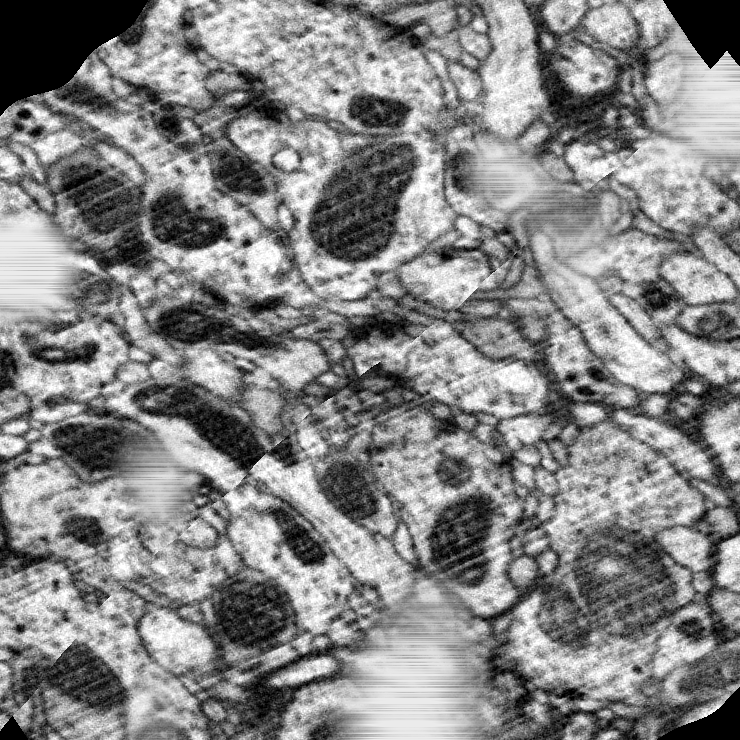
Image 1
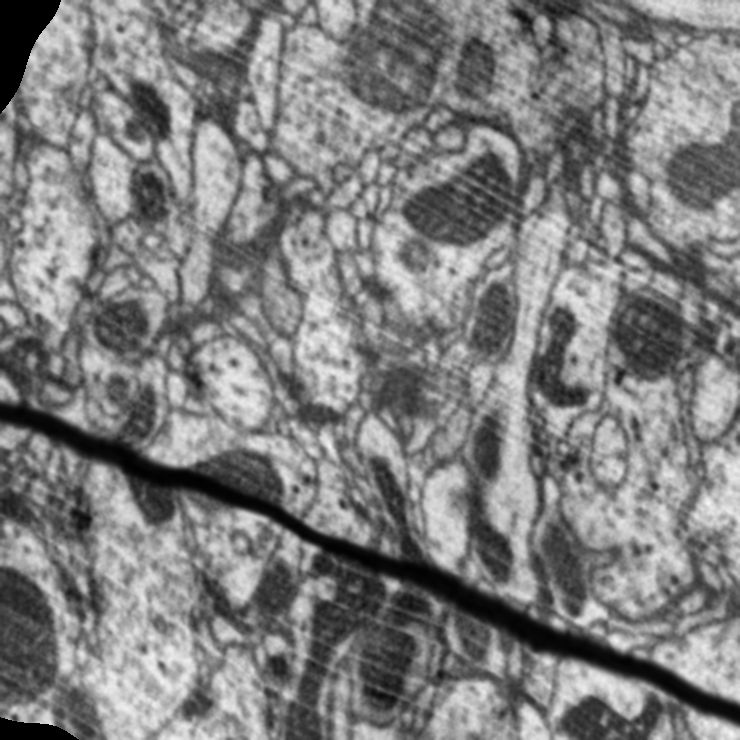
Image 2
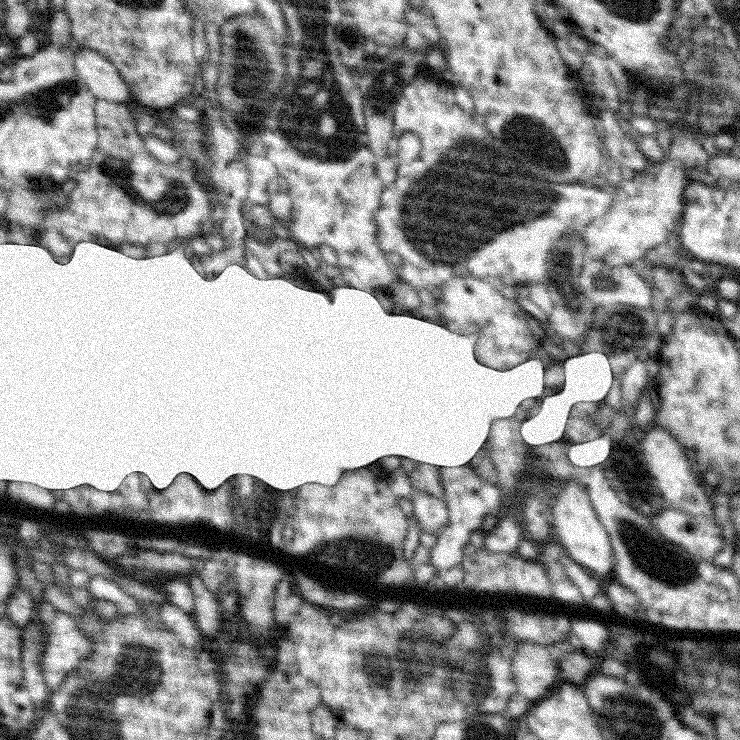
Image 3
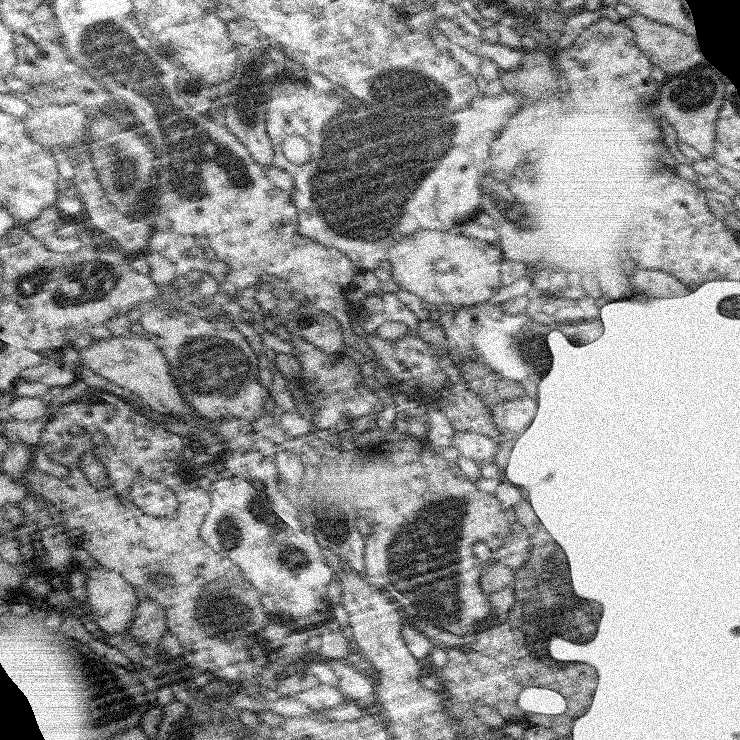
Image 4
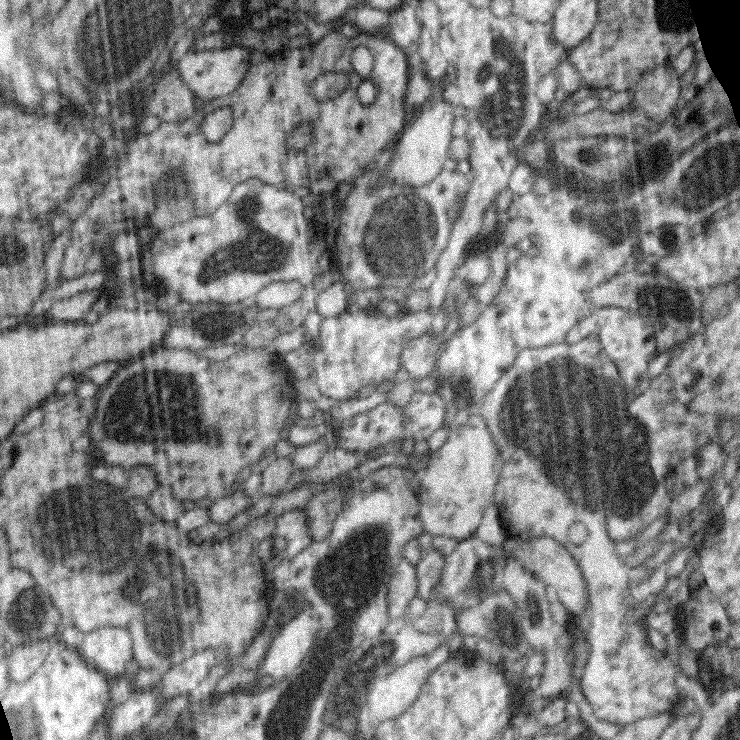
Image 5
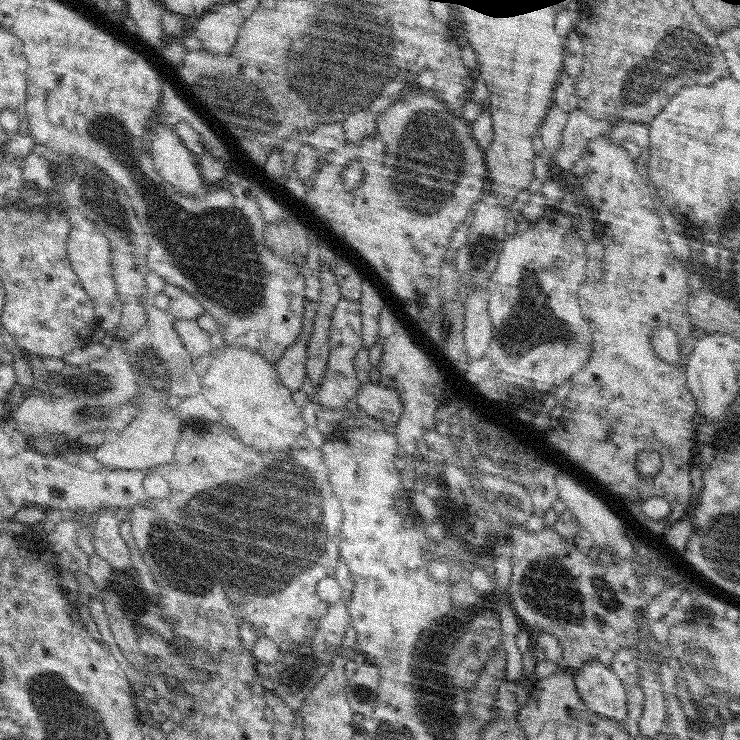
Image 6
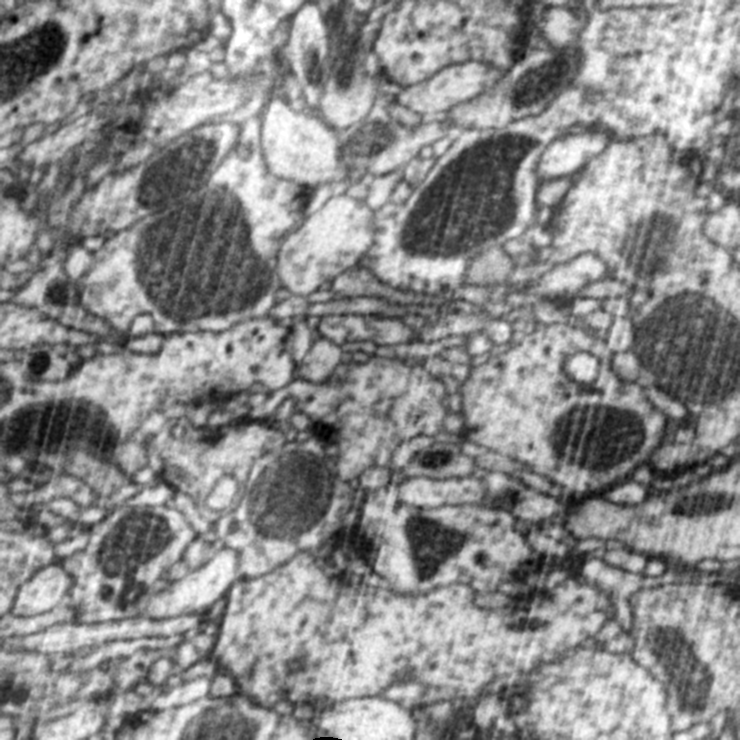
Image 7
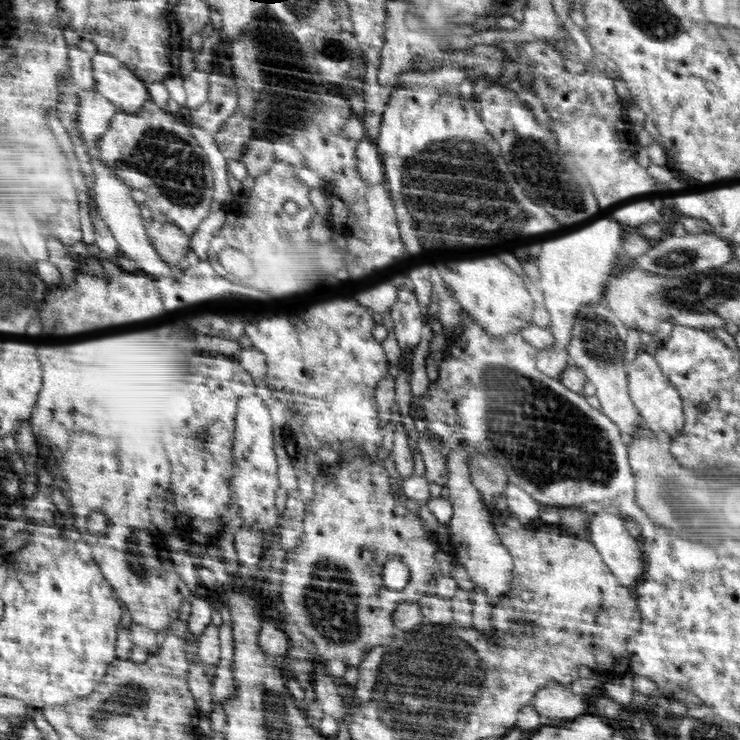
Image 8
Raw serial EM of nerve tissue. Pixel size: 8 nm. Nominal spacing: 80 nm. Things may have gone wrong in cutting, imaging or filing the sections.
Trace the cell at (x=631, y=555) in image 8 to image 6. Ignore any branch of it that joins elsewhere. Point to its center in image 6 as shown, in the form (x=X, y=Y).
(x=169, y=156)

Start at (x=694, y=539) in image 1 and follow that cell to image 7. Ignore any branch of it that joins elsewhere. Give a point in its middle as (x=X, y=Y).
(x=727, y=227)

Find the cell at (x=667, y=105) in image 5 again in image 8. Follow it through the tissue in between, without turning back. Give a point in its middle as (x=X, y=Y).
(x=194, y=14)

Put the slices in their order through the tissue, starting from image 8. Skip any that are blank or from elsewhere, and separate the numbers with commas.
8, 7, 6, 5, 4, 3, 2, 1

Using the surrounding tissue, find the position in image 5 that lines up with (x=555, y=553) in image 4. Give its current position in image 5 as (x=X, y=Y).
(x=155, y=538)

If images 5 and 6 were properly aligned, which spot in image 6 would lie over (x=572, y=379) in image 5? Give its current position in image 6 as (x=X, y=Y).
(x=298, y=544)

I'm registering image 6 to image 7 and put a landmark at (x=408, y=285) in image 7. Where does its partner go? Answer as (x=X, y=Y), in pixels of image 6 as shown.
(x=299, y=315)

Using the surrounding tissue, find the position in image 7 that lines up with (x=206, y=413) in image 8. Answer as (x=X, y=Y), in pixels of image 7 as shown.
(x=408, y=537)

